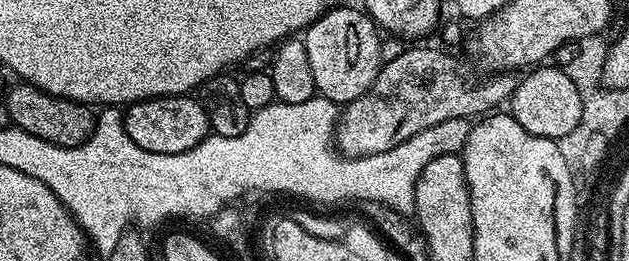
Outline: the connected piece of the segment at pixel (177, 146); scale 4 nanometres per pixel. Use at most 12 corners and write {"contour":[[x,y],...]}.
{"contour":[[195,96],[151,97],[123,110],[126,135],[158,155],[209,136]]}

